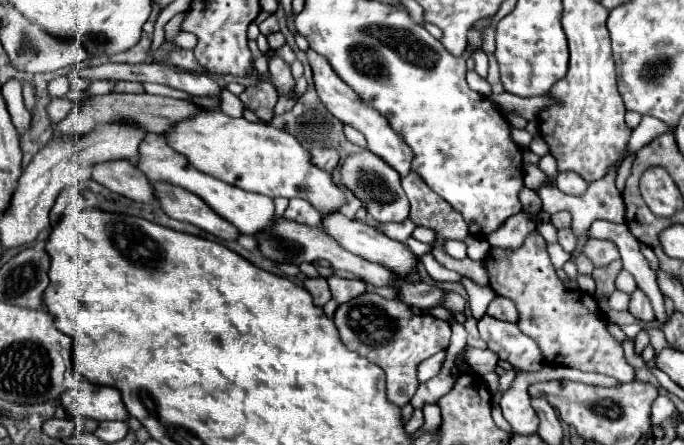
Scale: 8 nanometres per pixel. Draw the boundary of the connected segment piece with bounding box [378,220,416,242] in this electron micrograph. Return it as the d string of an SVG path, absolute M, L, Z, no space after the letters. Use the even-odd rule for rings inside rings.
M404 220L402 224L378 224L378 230L382 230L386 236L396 238L400 242L406 242L406 238L412 236L414 228L416 228L416 224L412 224L410 220Z

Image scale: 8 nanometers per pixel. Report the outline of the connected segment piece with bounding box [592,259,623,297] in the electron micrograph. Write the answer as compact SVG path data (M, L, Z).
M621 259L617 263L619 266L612 265L605 268L595 268L592 273L592 277L596 284L596 290L594 292L595 297L607 296L609 297L615 290L615 279L619 272L623 269Z

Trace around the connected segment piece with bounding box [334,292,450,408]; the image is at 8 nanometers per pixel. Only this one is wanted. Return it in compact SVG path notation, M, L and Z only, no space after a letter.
M364 292L360 298L338 306L334 324L340 332L342 344L348 350L358 352L386 372L386 396L398 408L404 408L418 388L418 364L436 352L446 350L450 342L450 324L446 320L430 314L416 314L402 302L396 302L396 298L388 300L374 292Z

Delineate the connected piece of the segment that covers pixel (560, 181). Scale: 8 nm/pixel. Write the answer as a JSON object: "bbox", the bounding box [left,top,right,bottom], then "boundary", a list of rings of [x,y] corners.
{"bbox":[556,174,588,196],"boundary":[[[558,174],[556,184],[558,184],[558,188],[562,186],[562,192],[574,194],[574,196],[584,194],[586,188],[588,188],[588,182],[584,182],[584,180],[582,180],[580,176],[576,176],[576,174]]]}

